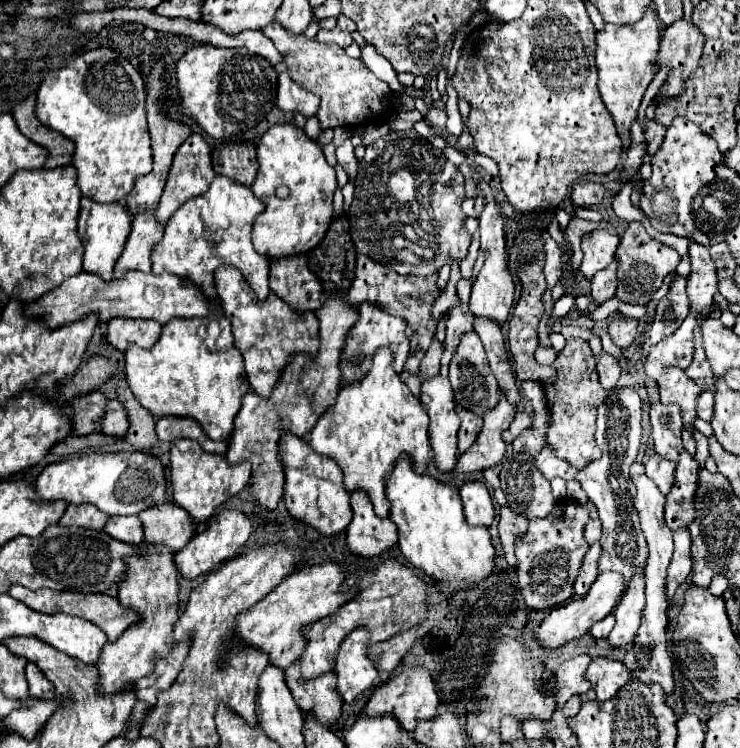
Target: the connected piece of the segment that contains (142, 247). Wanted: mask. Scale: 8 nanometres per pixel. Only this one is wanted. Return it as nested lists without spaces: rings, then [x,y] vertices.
[[[141,210],[141,212],[137,212],[135,218],[133,218],[133,230],[131,230],[131,234],[129,234],[129,238],[127,238],[125,250],[123,250],[121,258],[119,258],[117,264],[115,264],[115,274],[113,274],[113,278],[117,278],[117,274],[121,274],[121,272],[125,272],[125,270],[151,272],[149,254],[151,254],[155,242],[163,236],[163,232],[165,232],[165,224],[161,224],[161,222],[157,220],[155,210]]]

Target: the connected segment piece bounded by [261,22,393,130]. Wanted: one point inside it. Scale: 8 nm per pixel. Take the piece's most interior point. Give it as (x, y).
(349, 91)

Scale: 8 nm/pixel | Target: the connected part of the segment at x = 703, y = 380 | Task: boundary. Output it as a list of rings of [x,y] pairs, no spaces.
[[[697,326],[697,334],[695,334],[695,354],[693,354],[693,362],[685,370],[685,374],[691,380],[695,380],[701,388],[713,386],[713,372],[711,372],[709,364],[705,362],[705,354],[701,350],[701,332],[699,332],[699,326]]]

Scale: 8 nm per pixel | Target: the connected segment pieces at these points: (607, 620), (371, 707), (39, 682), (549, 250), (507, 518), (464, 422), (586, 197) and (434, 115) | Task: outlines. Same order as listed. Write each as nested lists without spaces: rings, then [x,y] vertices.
[[[609,614],[609,616],[605,616],[601,622],[593,624],[591,634],[593,634],[595,638],[607,638],[609,632],[611,632],[611,628],[613,628],[613,624],[615,624],[615,618],[613,618],[613,614]]]
[[[413,666],[413,668],[405,668],[399,674],[395,674],[389,682],[381,684],[373,696],[369,698],[367,706],[365,706],[365,714],[367,716],[383,716],[389,714],[393,718],[399,720],[401,728],[413,732],[417,718],[433,718],[437,714],[437,692],[435,692],[435,684],[431,678],[431,672],[425,670],[423,666]]]
[[[31,662],[27,664],[27,682],[29,682],[29,696],[33,696],[33,698],[53,698],[55,696],[53,684]]]
[[[543,230],[540,236],[544,241],[546,255],[543,273],[546,278],[547,289],[545,290],[545,294],[543,294],[543,306],[545,306],[545,312],[549,312],[549,310],[553,310],[552,289],[562,274],[563,254],[557,243],[550,237],[547,230]]]
[[[501,506],[497,528],[499,528],[499,538],[501,538],[501,544],[503,544],[503,550],[505,550],[505,558],[507,558],[509,566],[515,568],[517,560],[515,560],[515,554],[513,554],[513,544],[521,534],[525,534],[527,518],[525,518],[525,514],[515,512],[511,506]]]
[[[455,406],[455,412],[459,414],[459,418],[461,418],[461,428],[459,428],[459,452],[463,454],[473,442],[475,442],[475,438],[477,438],[477,434],[479,434],[479,430],[481,430],[481,416],[477,416],[477,414],[473,414],[473,412],[469,412],[469,410],[465,410],[463,406]]]
[[[583,180],[571,188],[571,202],[575,206],[583,206],[583,208],[595,206],[603,200],[603,196],[605,196],[605,188],[591,180]]]
[[[433,106],[429,112],[427,112],[427,116],[423,118],[429,126],[433,126],[433,128],[445,128],[445,122],[447,122],[447,110],[445,108],[437,108],[437,106]]]

